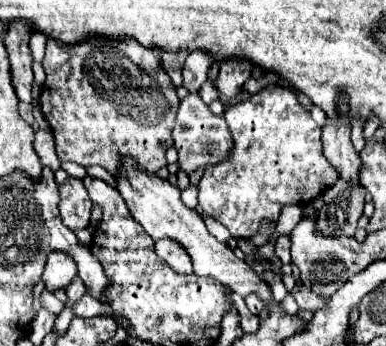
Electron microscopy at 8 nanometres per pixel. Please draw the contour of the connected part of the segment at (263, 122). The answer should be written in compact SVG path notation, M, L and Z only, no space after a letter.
M269 84L257 94L253 94L247 102L239 102L223 112L227 126L231 130L235 148L227 162L217 166L209 166L199 182L199 206L203 212L215 220L219 220L235 238L251 238L259 232L259 224L263 220L277 222L281 208L285 204L305 206L317 196L321 196L329 186L333 186L339 178L335 166L327 162L321 148L319 126L311 118L311 114L299 104L297 96L283 86Z

